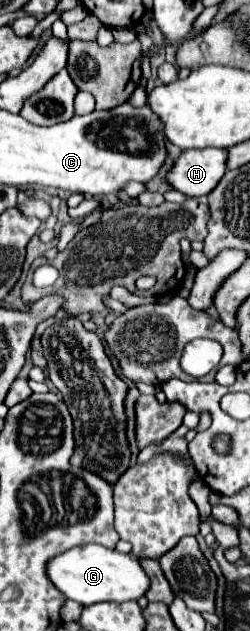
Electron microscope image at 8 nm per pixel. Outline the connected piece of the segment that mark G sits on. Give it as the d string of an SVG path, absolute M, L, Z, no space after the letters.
M96 543L72 547L66 553L50 559L48 577L52 583L72 601L88 607L94 603L126 603L138 601L150 589L150 579L146 577L140 561L130 553L118 553Z

